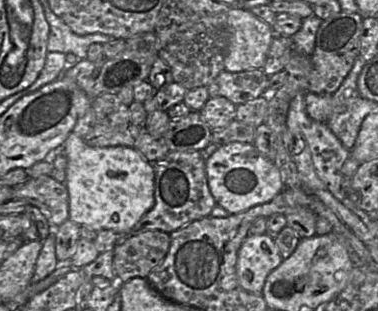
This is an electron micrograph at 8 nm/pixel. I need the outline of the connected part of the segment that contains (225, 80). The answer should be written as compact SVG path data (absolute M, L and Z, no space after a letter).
M263 69L242 72L223 70L208 86L210 97L222 96L235 105L260 97L269 87L268 76Z

